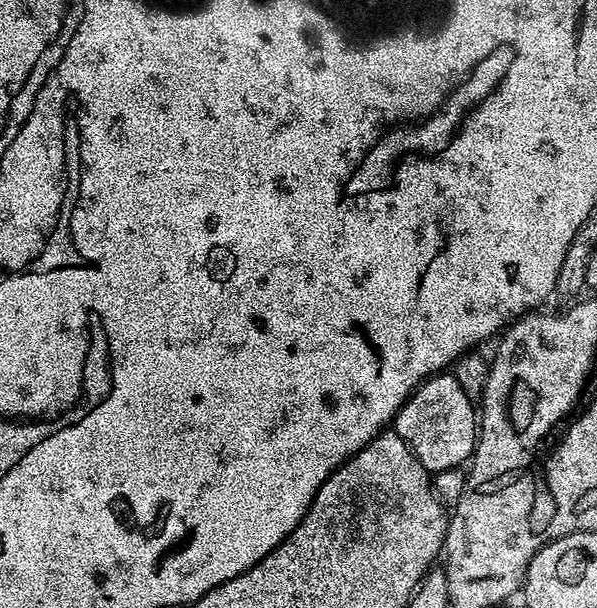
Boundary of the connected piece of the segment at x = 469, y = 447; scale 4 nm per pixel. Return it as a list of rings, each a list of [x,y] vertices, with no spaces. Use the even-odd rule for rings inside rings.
[[[443,371],[418,384],[414,394],[394,416],[392,432],[408,443],[412,455],[416,455],[427,473],[433,475],[465,466],[469,462],[478,444],[480,421],[476,416],[475,402],[464,393],[453,372]]]

